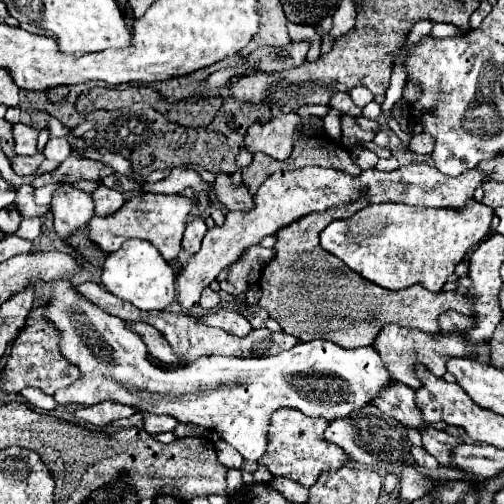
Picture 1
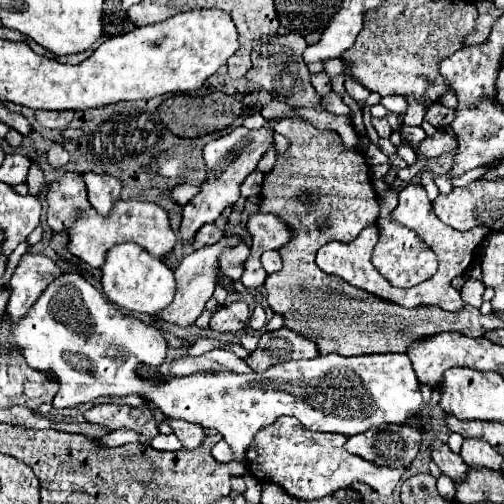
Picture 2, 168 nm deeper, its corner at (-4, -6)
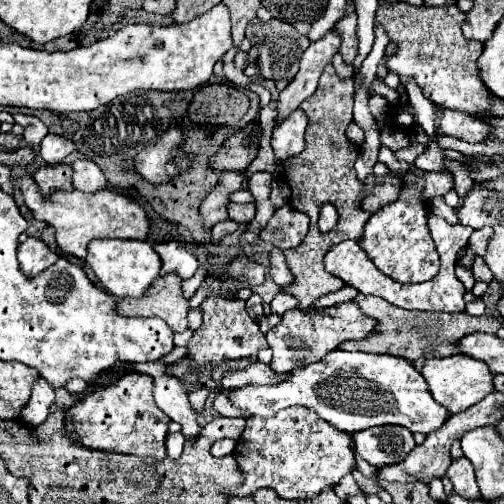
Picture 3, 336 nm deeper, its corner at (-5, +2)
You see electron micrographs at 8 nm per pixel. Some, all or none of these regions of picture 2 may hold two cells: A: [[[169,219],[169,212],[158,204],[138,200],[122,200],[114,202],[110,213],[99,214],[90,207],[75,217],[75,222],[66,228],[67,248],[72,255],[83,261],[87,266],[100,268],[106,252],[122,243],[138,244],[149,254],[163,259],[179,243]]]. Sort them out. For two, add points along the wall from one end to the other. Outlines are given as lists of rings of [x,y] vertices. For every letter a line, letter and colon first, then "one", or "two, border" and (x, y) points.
A: one

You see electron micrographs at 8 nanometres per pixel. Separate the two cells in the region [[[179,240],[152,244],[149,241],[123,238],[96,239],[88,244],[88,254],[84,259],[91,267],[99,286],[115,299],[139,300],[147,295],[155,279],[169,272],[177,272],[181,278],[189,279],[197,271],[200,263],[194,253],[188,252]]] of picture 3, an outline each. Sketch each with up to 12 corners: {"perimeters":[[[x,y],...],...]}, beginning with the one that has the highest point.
{"perimeters":[[[92,240],[84,260],[115,299],[162,276],[149,241]],[[179,240],[153,244],[161,273],[189,279],[200,263]]]}

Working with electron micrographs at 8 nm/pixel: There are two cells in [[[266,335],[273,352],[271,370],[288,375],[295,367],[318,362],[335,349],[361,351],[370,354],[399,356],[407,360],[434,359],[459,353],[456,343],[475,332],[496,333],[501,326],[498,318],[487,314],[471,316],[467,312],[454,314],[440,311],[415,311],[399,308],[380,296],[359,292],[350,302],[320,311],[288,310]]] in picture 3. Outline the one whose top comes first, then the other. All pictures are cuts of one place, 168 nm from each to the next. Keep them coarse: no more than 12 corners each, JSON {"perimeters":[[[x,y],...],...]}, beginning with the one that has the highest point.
{"perimeters":[[[359,292],[352,302],[376,320],[338,349],[412,361],[458,354],[498,318],[464,311],[406,310]],[[352,301],[288,310],[267,332],[281,375],[318,362],[376,320]]]}

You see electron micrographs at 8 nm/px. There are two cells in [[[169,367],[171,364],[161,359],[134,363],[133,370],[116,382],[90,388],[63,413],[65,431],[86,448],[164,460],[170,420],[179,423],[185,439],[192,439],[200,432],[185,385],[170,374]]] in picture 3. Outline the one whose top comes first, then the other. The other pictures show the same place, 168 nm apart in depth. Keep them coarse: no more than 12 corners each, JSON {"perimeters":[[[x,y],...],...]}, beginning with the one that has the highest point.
{"perimeters":[[[163,360],[134,363],[151,376],[154,400],[185,439],[200,432],[182,381]],[[151,376],[90,388],[63,413],[86,448],[164,460]]]}

